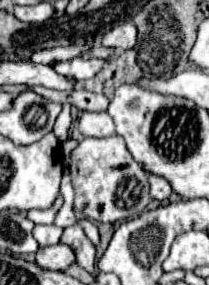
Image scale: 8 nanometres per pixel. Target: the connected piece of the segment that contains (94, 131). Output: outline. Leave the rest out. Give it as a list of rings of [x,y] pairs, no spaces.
[[[84,112],[78,118],[78,130],[82,136],[112,136],[114,134],[114,122],[108,112]]]

